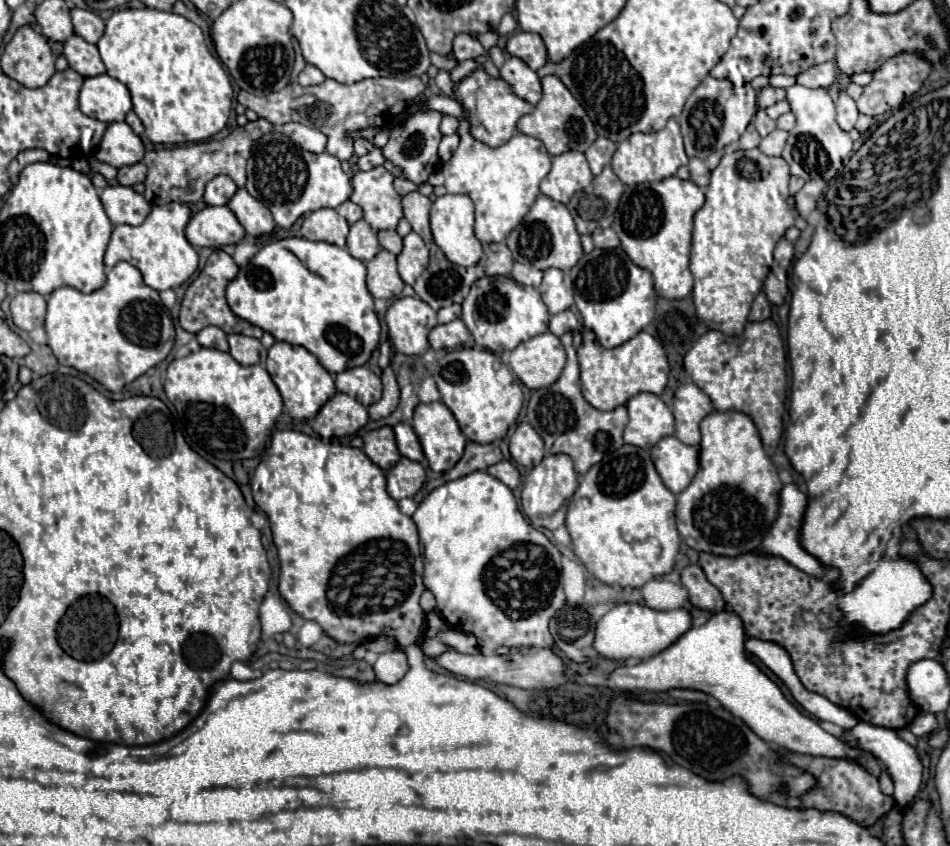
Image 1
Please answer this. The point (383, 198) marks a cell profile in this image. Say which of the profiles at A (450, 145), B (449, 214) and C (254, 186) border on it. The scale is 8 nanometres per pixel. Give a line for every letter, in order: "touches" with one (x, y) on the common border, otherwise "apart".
A: apart
B: apart
C: touches (351, 187)

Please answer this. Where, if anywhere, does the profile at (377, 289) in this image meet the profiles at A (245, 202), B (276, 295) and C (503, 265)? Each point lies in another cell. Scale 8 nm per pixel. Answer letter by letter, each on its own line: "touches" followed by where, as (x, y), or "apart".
A: apart
B: touches (366, 283)
C: apart

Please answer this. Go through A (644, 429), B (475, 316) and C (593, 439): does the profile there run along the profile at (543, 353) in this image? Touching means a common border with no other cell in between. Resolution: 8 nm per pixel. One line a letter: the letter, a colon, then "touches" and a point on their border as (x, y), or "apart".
A: apart
B: touches (531, 337)
C: touches (561, 372)

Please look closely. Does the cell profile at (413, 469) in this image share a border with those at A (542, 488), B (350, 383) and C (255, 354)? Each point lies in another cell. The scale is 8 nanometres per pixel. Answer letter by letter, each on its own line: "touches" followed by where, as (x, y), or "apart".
A: apart
B: apart
C: apart

